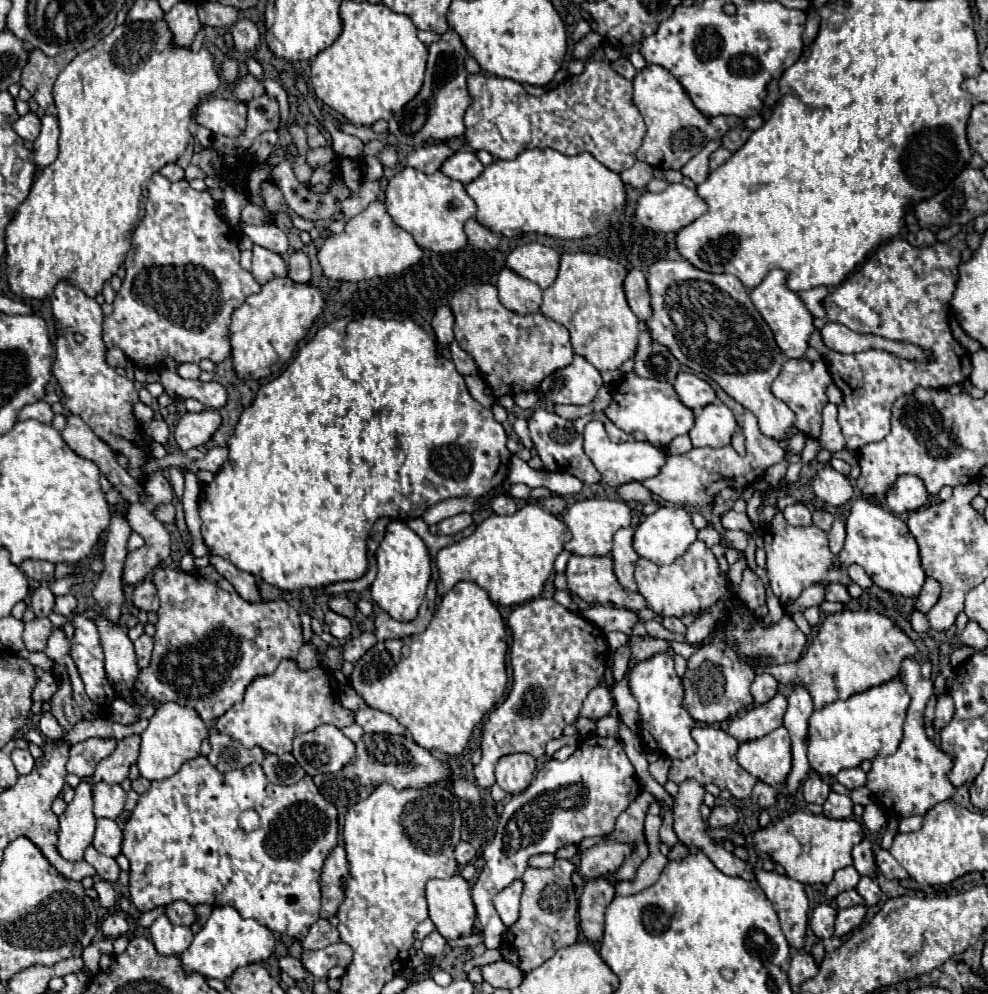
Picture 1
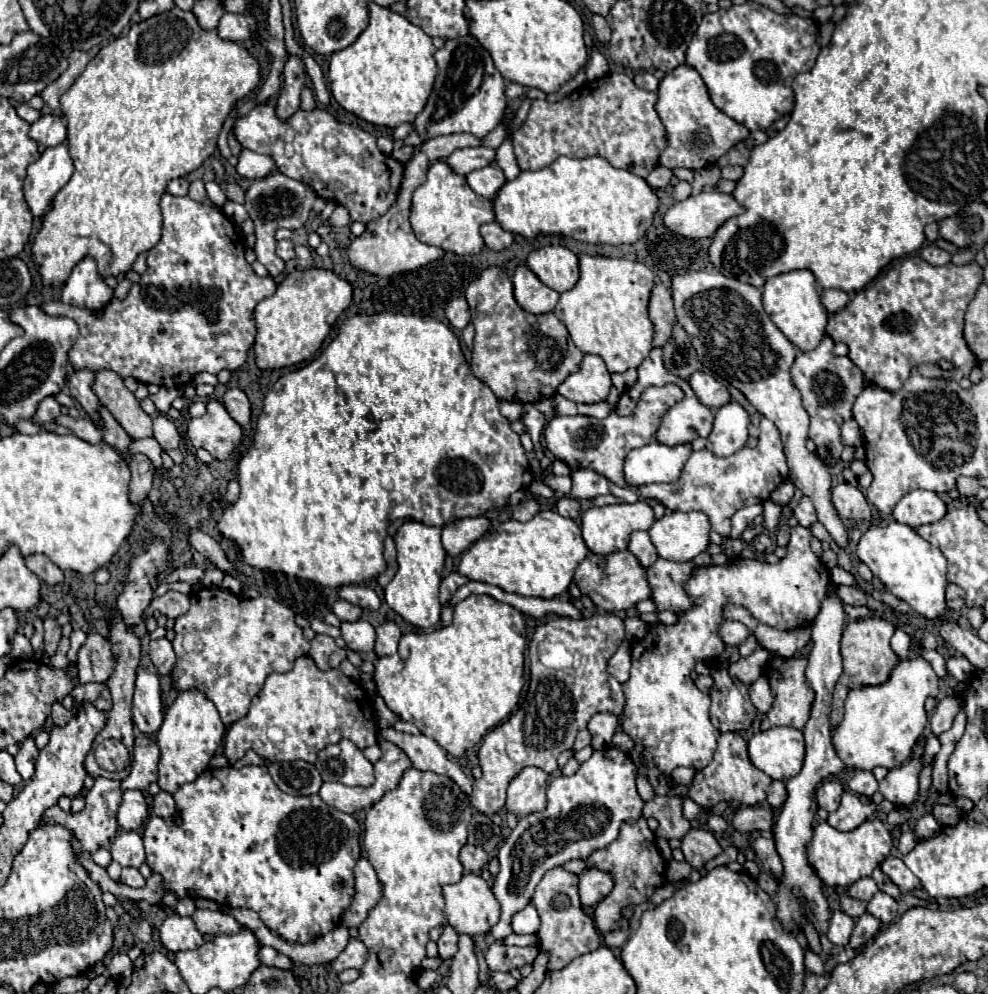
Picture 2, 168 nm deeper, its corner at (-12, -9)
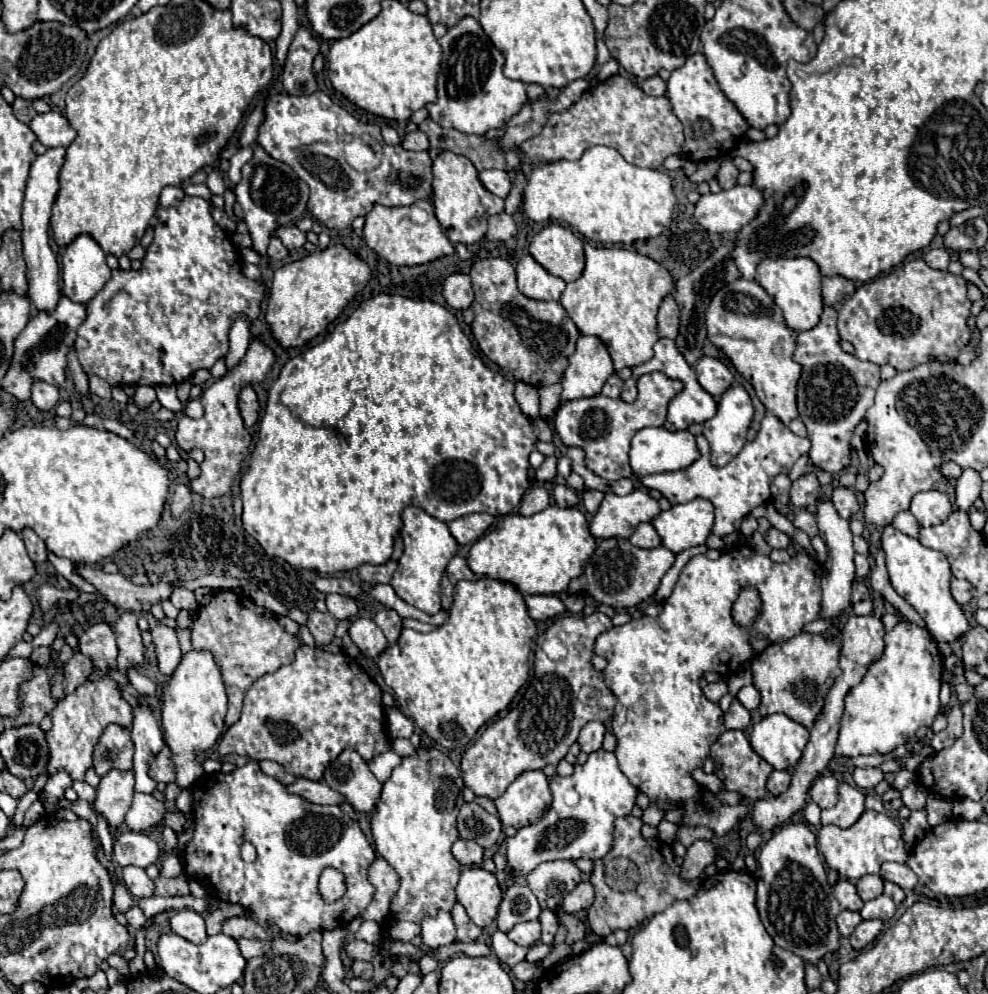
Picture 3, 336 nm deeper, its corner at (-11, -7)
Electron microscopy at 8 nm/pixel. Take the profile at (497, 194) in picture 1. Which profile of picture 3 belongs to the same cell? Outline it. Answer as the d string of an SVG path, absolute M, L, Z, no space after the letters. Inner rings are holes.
M593 146L585 150L583 156L575 162L563 160L563 162L537 166L527 178L521 212L525 218L533 222L547 222L547 220L565 222L593 242L629 246L635 240L647 240L659 236L671 224L673 206L675 206L675 194L671 188L671 180L665 172L651 168L637 168L633 164L627 164L617 150L607 146Z

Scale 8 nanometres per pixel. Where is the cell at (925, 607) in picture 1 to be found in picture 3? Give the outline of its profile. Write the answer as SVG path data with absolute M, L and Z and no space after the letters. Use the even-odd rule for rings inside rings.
M951 578L951 594L957 600L957 604L967 604L971 600L971 584L967 580Z

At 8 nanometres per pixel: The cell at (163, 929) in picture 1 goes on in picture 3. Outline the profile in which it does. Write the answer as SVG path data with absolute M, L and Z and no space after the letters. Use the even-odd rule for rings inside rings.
M189 908L173 912L169 918L169 926L171 926L173 934L177 934L177 936L193 942L193 944L201 944L207 938L203 916L189 910Z

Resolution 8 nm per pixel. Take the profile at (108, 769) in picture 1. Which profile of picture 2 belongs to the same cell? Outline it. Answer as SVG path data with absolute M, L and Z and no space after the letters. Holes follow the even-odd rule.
M142 734L136 736L132 772L122 780L122 790L146 790L152 782L158 782L158 760L158 744Z

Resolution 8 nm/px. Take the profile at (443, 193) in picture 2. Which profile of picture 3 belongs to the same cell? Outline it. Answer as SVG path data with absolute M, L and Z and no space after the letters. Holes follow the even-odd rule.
M443 150L435 160L433 160L433 196L431 204L435 208L435 216L445 232L445 236L453 244L475 244L479 242L485 232L487 232L487 218L491 214L503 212L503 200L497 198L495 194L487 192L485 186L477 178L475 166L463 158L457 156L449 150Z

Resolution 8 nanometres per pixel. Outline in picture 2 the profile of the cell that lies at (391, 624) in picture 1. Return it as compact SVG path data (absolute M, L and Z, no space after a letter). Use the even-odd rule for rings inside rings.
M460 572L448 574L448 576L442 580L442 584L440 584L440 598L442 598L442 604L446 604L448 598L456 592L456 588L462 586L462 584L466 584L466 582L468 582L468 578L462 576Z

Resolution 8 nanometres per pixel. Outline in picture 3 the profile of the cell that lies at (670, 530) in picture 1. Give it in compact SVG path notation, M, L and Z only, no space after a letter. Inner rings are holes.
M695 498L687 504L671 506L661 512L653 522L665 548L679 554L687 548L705 544L713 528L713 506L703 498Z

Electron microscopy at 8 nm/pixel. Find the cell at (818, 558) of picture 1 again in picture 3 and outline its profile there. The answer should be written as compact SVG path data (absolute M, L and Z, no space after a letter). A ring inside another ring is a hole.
M739 544L731 550L723 552L719 560L709 560L707 556L699 554L693 556L671 592L665 600L663 614L657 618L641 616L639 620L631 620L625 626L611 628L609 632L601 634L595 642L595 654L607 660L607 668L603 670L605 682L611 692L617 696L619 706L615 706L613 714L613 734L617 736L617 762L621 772L631 780L631 784L647 794L651 802L657 802L669 808L669 800L677 800L679 808L687 812L683 824L697 826L703 824L711 828L715 834L727 834L733 824L747 814L747 806L723 806L717 796L707 788L699 786L689 774L709 756L711 744L719 738L725 730L721 722L721 708L709 701L699 686L699 680L705 670L719 670L719 666L741 666L745 660L753 658L753 650L749 646L749 638L753 634L767 636L773 644L787 642L789 638L797 636L801 628L819 618L819 602L821 602L821 566L813 562L807 554L797 552L789 562L775 564L769 556L757 554L751 546ZM743 588L755 588L761 598L759 614L751 626L737 626L733 620L733 604L739 598Z

